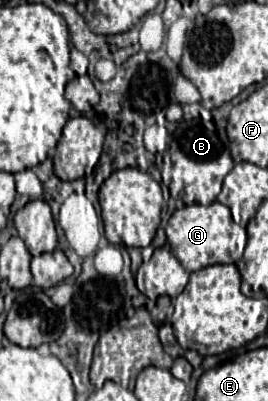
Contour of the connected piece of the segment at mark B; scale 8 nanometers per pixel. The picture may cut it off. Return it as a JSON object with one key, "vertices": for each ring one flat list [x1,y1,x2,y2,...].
{"vertices":[[195,113,193,117,185,115,185,119,179,123,179,127,173,133,173,141,164,154,160,168,162,182,168,183,171,198,181,199,185,205,193,205,193,203,209,205,209,203,213,203,221,191,225,175,233,169,233,159,229,153,227,135,223,131,217,131,213,121,203,121,203,119,211,119,211,117,201,117,201,115,209,115,209,113]]}

